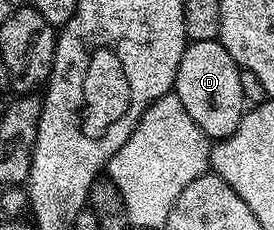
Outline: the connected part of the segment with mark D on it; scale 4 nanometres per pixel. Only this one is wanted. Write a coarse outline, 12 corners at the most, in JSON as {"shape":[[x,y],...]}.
{"shape":[[217,39],[192,41],[175,94],[210,141],[239,129],[243,72]]}

